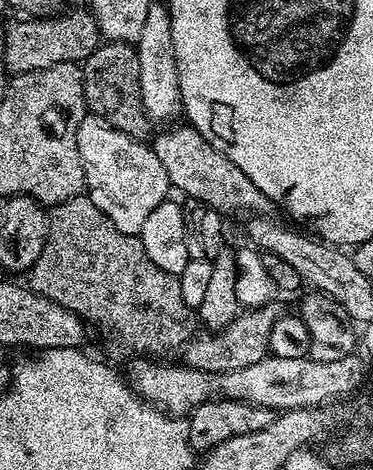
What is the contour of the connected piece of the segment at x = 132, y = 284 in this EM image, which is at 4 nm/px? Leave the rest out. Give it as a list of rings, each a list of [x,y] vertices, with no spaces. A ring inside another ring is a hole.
[[[88,196],[61,202],[52,207],[48,215],[49,235],[45,238],[43,252],[39,252],[39,260],[35,260],[33,269],[27,274],[28,285],[35,293],[47,296],[47,300],[57,302],[63,308],[74,310],[90,327],[101,326],[106,340],[121,354],[165,356],[161,354],[180,351],[194,337],[199,322],[191,316],[187,300],[183,300],[180,277],[163,272],[159,264],[154,264],[138,235],[119,232],[119,228],[115,228],[99,208],[95,208]]]

